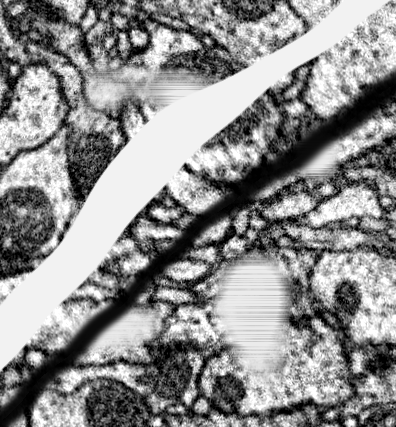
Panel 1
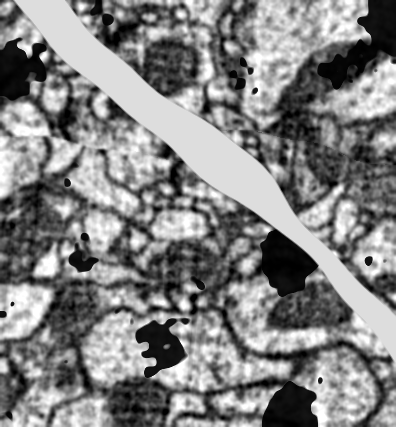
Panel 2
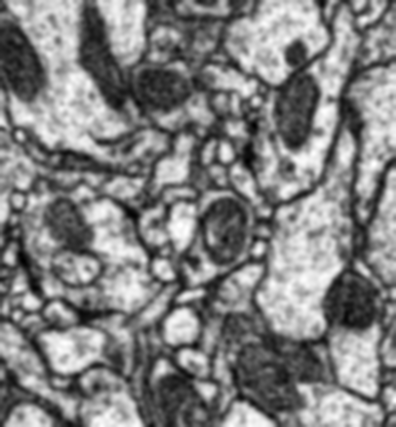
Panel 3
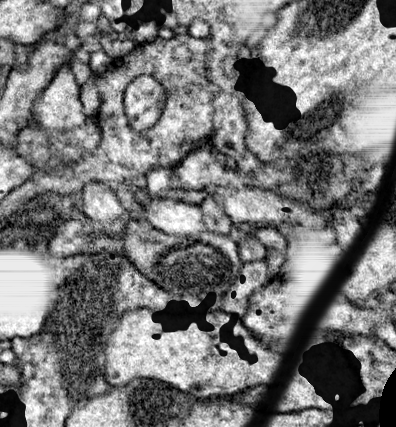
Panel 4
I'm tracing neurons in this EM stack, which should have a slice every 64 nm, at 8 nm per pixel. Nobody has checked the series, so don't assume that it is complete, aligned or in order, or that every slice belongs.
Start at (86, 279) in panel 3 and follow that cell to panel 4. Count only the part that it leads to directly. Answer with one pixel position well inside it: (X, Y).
(144, 98)

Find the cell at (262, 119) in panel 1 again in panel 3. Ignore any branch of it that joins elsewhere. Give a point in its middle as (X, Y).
(55, 216)

